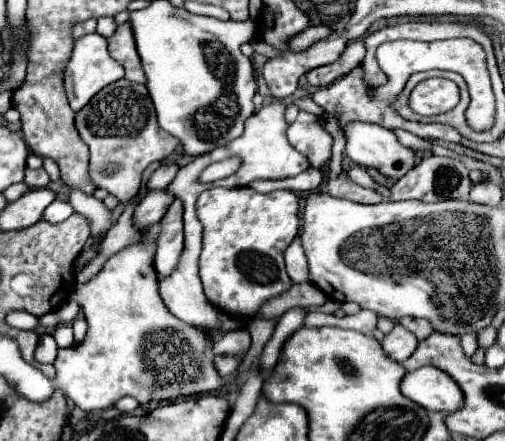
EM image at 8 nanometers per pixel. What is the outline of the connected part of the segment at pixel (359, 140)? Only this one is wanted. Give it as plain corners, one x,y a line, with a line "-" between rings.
352,121
346,125
344,129
346,133
346,155
362,167
374,167
378,169
382,175
398,179
404,173
408,173
408,169
412,169
414,165
414,151
400,145
396,135
382,127
382,125
374,125
374,123
362,123
362,121

